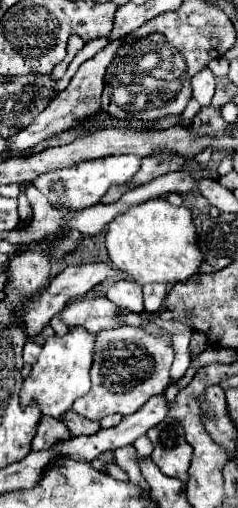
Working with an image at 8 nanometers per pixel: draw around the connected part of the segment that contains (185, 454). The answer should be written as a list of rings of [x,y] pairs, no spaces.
[[[172,417],[160,421],[148,429],[146,437],[152,441],[152,461],[160,467],[160,471],[168,477],[176,477],[180,481],[188,481],[188,467],[192,459],[192,445],[184,437],[184,429]]]

